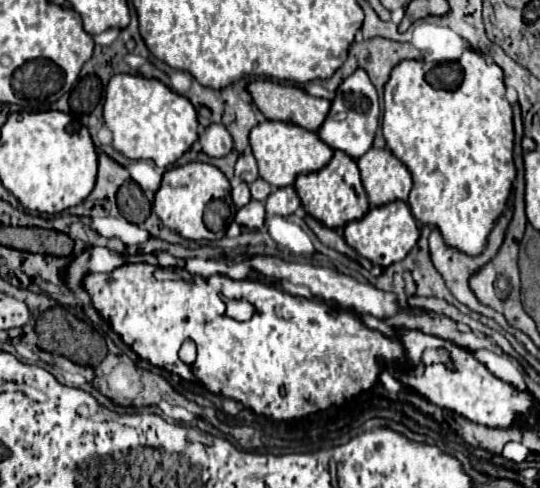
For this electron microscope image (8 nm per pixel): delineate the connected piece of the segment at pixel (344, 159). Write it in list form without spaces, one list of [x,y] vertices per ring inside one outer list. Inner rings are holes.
[[[337,150],[333,154],[331,162],[327,166],[323,166],[321,170],[301,174],[295,180],[295,188],[297,188],[297,194],[301,198],[301,206],[305,208],[305,212],[329,228],[341,228],[349,220],[359,220],[369,210],[367,192],[361,184],[357,162],[341,150]]]

